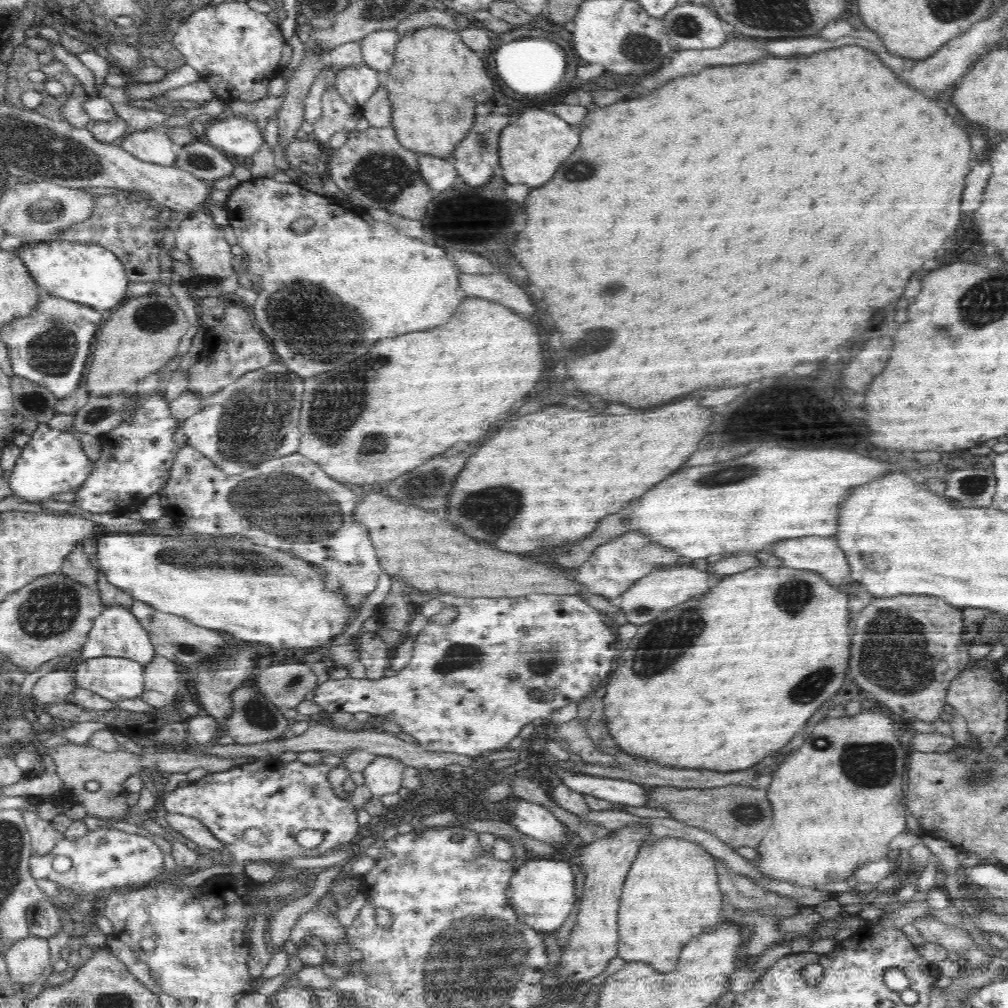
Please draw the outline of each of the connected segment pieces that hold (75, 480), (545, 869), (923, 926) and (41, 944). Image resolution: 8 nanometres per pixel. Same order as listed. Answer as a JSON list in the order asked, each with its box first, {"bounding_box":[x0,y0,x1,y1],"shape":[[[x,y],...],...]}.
[{"bounding_box":[9,423,94,505],"shape":[[[40,423],[36,430],[31,434],[29,442],[21,448],[21,453],[15,462],[15,468],[9,474],[9,486],[12,495],[20,501],[35,502],[41,505],[43,500],[52,498],[53,494],[60,492],[75,492],[75,490],[92,474],[94,469],[93,462],[86,456],[80,440],[74,437],[74,429],[71,431],[60,431],[48,427],[47,424]]]},{"bounding_box":[508,860,576,934],"shape":[[[530,860],[515,870],[508,886],[508,901],[516,910],[519,921],[543,934],[560,928],[576,904],[575,875],[566,862],[558,860]]]},{"bounding_box":[913,917,992,971],"shape":[[[920,917],[913,922],[925,943],[933,943],[946,948],[947,953],[956,953],[958,958],[968,960],[966,967],[981,971],[992,959],[987,956],[968,932],[962,927],[942,923],[932,917]]]},{"bounding_box":[4,935,52,987],"shape":[[[29,935],[19,940],[4,957],[10,979],[34,987],[52,967],[47,939],[37,936]]]}]

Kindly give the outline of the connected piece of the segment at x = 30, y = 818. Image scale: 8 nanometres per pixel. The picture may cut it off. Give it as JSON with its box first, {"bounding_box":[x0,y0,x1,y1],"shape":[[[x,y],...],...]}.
{"bounding_box":[20,796,65,856],"shape":[[[30,796],[28,798],[30,806],[20,809],[23,810],[23,820],[31,837],[33,856],[50,854],[58,842],[65,838],[64,834],[57,833],[52,828],[52,822],[46,822],[36,815],[34,806],[38,800],[38,796]]]}

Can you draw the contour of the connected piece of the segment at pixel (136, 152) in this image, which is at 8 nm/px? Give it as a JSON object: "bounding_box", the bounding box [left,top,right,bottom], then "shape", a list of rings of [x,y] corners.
{"bounding_box":[119,126,178,166],"shape":[[[168,126],[123,137],[119,143],[132,156],[162,166],[176,166],[178,147],[167,134]]]}

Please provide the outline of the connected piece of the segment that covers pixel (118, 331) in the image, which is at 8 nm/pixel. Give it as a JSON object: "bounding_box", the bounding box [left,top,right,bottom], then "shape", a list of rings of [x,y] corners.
{"bounding_box":[82,292,190,397],"shape":[[[151,292],[147,295],[126,298],[108,313],[93,340],[87,371],[82,380],[90,397],[104,397],[108,394],[128,391],[146,376],[157,373],[176,355],[182,337],[188,330],[190,330],[190,322],[174,296],[163,297]]]}

